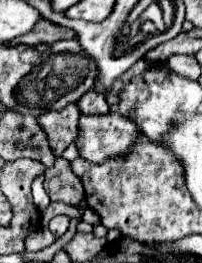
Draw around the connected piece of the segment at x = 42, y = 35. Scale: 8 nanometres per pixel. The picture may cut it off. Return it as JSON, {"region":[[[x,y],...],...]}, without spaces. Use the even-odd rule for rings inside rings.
{"region":[[[39,21],[33,31],[29,31],[27,35],[27,45],[41,45],[41,43],[53,43],[53,41],[59,41],[59,39],[73,39],[75,33],[71,29],[65,29],[65,27],[59,27],[59,25],[53,25],[49,21]]]}

